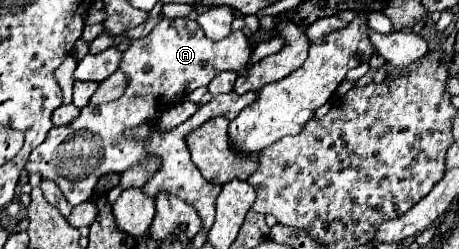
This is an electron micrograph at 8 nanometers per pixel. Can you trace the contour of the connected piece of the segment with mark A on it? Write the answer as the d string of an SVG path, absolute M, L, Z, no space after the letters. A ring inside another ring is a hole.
M165 17L159 25L155 25L155 29L149 35L135 39L125 51L119 67L129 77L125 93L111 103L87 105L83 107L81 115L69 125L53 127L47 133L47 139L29 155L29 161L25 165L27 173L37 173L45 179L53 179L67 197L67 201L71 205L79 205L91 197L97 181L103 175L123 173L139 163L147 163L149 159L159 159L161 167L147 179L141 191L149 197L157 197L159 193L171 193L181 201L189 203L197 209L201 217L201 231L207 233L215 221L215 199L221 191L221 185L205 181L197 167L191 163L185 137L213 117L225 117L229 121L235 119L241 113L241 109L257 101L257 91L249 91L243 95L217 95L209 103L205 103L195 115L191 115L185 123L167 131L159 127L159 117L161 111L183 99L183 91L187 95L195 87L207 85L221 71L245 69L249 57L251 45L241 31L231 31L231 35L223 41L211 41L205 37L197 21L191 21L189 17ZM143 125L149 127L147 139L125 137L125 131Z

